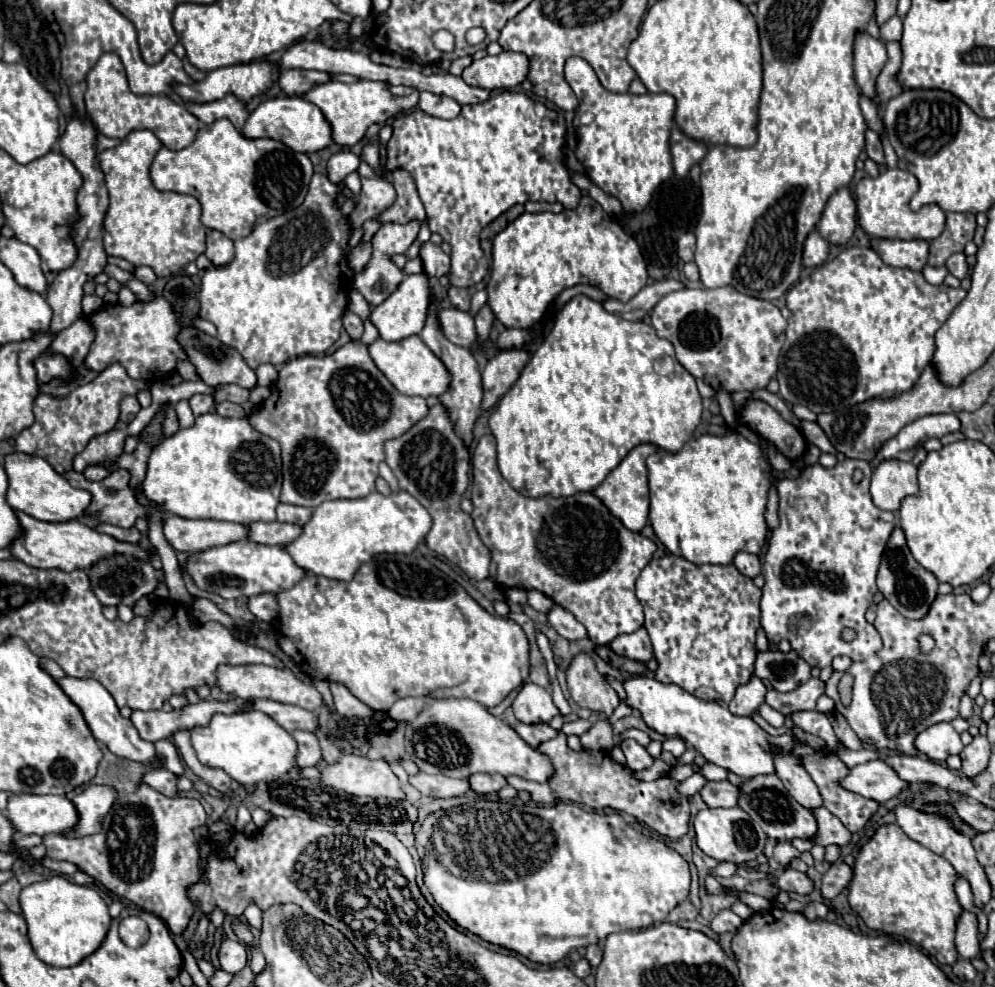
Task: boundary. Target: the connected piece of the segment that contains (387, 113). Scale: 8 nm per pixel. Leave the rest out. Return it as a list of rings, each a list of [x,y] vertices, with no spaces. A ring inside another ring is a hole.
[[[331,80],[327,84],[319,84],[317,88],[303,94],[303,98],[311,104],[315,104],[325,120],[331,124],[331,138],[339,146],[355,146],[363,140],[367,128],[375,122],[383,124],[387,118],[397,116],[399,112],[405,112],[419,102],[419,90],[409,86],[393,86],[387,82],[373,82],[373,80],[359,80],[353,84],[343,84],[337,80]]]

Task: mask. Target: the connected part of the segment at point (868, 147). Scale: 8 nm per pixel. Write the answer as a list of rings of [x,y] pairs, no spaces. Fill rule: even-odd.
[[[867,128],[867,132],[865,132],[865,152],[867,152],[867,156],[873,158],[875,162],[885,162],[879,134],[877,134],[875,130],[871,130],[871,128]]]

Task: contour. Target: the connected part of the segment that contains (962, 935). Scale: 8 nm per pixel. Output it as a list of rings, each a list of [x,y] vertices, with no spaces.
[[[963,912],[957,922],[957,932],[955,932],[955,946],[959,956],[963,958],[975,958],[979,950],[979,940],[977,940],[977,918],[971,912]]]

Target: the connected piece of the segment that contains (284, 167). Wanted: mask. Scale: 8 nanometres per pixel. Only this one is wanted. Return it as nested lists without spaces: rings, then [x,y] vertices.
[[[217,120],[199,130],[189,148],[171,152],[161,148],[151,164],[151,180],[157,190],[171,190],[195,196],[201,204],[201,222],[205,228],[219,230],[231,240],[253,232],[257,218],[273,218],[303,204],[313,176],[313,164],[307,154],[287,148],[283,142],[259,138],[249,140],[229,120]]]

